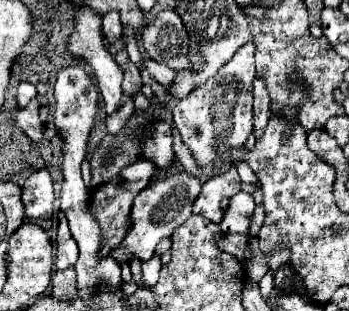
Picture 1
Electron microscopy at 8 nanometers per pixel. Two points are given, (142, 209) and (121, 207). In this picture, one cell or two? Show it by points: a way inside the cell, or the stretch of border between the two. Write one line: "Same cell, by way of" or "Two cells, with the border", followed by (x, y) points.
Two cells, with the border (110, 254), (112, 250), (116, 249), (116, 246), (120, 245), (120, 242), (123, 242), (128, 230), (131, 230), (131, 209), (135, 197), (150, 183)

